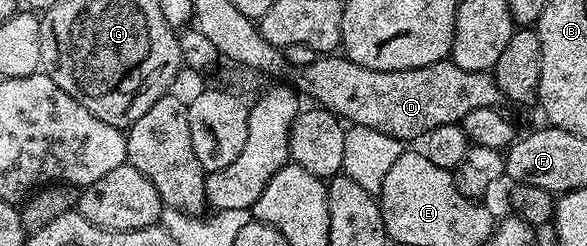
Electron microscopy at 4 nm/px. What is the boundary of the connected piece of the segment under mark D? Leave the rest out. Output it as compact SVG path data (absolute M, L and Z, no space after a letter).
M320 55L317 56L314 63L310 63L310 67L299 69L289 65L286 77L289 82L296 81L292 82L295 88L305 98L307 98L306 96L313 97L316 100L313 102L319 108L328 109L337 117L347 119L353 125L385 132L386 135L396 138L401 143L407 143L411 137L423 138L424 133L434 127L463 122L469 109L496 107L501 104L499 101L502 101L500 87L491 72L462 71L462 67L458 67L450 59L426 67L414 67L406 71L374 71L354 63L349 57L343 55Z

